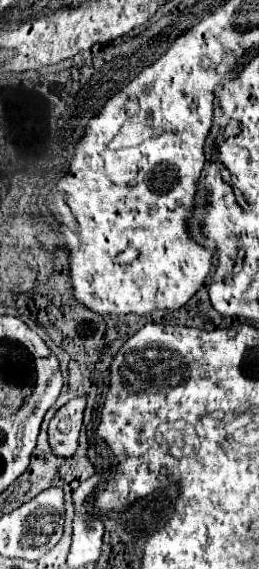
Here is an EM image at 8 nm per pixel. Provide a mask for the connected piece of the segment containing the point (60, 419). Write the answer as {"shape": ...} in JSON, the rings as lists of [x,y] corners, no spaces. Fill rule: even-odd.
{"shape":[[[86,395],[70,399],[50,419],[48,441],[58,457],[70,457],[78,449],[78,437],[82,427],[82,415],[86,409]]]}

